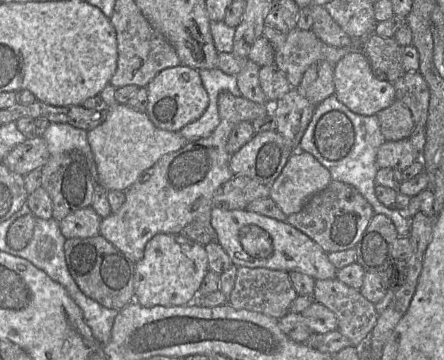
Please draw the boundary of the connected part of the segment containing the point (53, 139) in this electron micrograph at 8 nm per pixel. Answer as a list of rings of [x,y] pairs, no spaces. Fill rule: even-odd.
[[[50,122],[42,137],[45,139],[51,155],[71,150],[82,152],[88,161],[94,182],[97,182],[98,168],[88,142],[87,132],[71,124]]]

